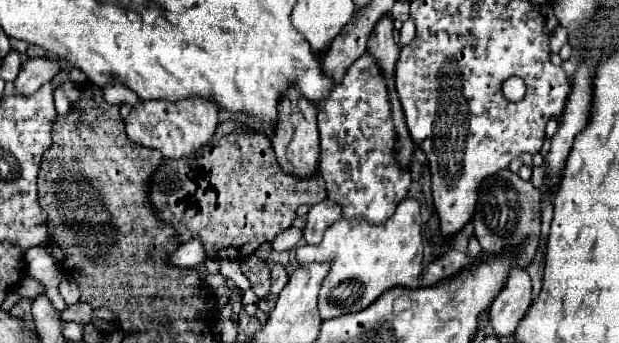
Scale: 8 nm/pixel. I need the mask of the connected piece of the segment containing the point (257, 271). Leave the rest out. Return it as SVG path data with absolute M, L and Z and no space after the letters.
M253 254L245 260L241 260L239 266L241 266L243 274L249 278L255 296L265 298L271 292L271 274L269 274L269 268L267 268L265 260L261 260Z

